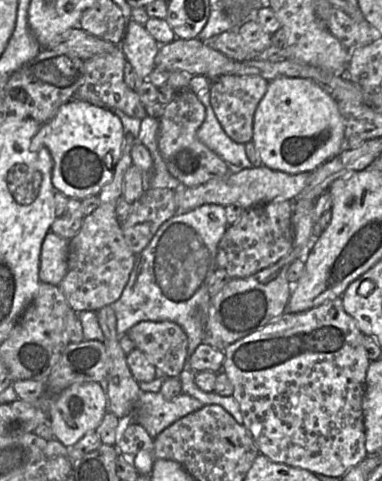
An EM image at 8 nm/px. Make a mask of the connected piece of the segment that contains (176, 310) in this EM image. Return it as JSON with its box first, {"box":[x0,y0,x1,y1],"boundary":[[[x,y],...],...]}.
{"box":[110,204,243,425],"boundary":[[[204,204],[169,218],[159,227],[149,244],[135,256],[129,280],[120,298],[110,306],[115,312],[118,334],[127,333],[141,321],[172,321],[181,326],[188,339],[186,366],[179,375],[183,393],[193,396],[204,405],[222,406],[238,424],[243,425],[236,399],[202,391],[194,381],[196,372],[188,366],[189,358],[203,342],[198,305],[203,296],[208,294],[209,284],[217,268],[218,244],[228,226],[225,208],[217,204]]]}

